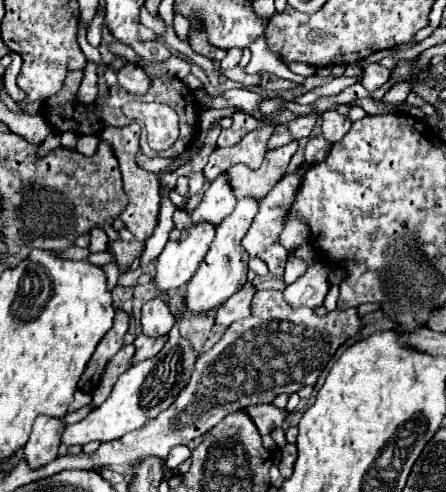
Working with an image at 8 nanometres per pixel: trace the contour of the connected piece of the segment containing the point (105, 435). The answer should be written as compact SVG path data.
M172 330L162 352L150 360L130 366L122 376L118 376L106 402L102 406L98 406L96 410L92 410L84 420L80 420L72 426L66 426L60 436L62 438L60 442L66 446L84 446L94 440L96 442L112 442L112 440L118 440L120 436L144 426L148 420L158 416L162 410L166 410L174 402L174 398L178 396L182 386L190 378L194 360L196 360L196 354L192 352L188 340L184 340L178 330L176 332Z

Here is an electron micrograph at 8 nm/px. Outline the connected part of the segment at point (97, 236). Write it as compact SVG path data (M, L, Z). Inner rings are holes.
M94 228L90 232L90 246L88 246L88 250L90 252L104 252L106 250L106 244L108 244L108 238L106 238L104 230Z

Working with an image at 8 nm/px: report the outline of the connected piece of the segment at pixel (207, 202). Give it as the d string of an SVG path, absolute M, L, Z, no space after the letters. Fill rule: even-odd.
M218 176L210 188L204 192L202 202L192 212L192 224L212 224L218 226L236 206L236 198L228 186L226 176Z

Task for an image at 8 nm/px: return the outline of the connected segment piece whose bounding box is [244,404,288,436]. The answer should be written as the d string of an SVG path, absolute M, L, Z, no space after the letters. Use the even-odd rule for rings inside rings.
M256 404L256 406L248 406L244 412L248 412L248 416L252 416L252 422L256 424L258 432L262 436L270 434L272 428L282 426L284 418L286 418L286 410L276 408L274 404Z

